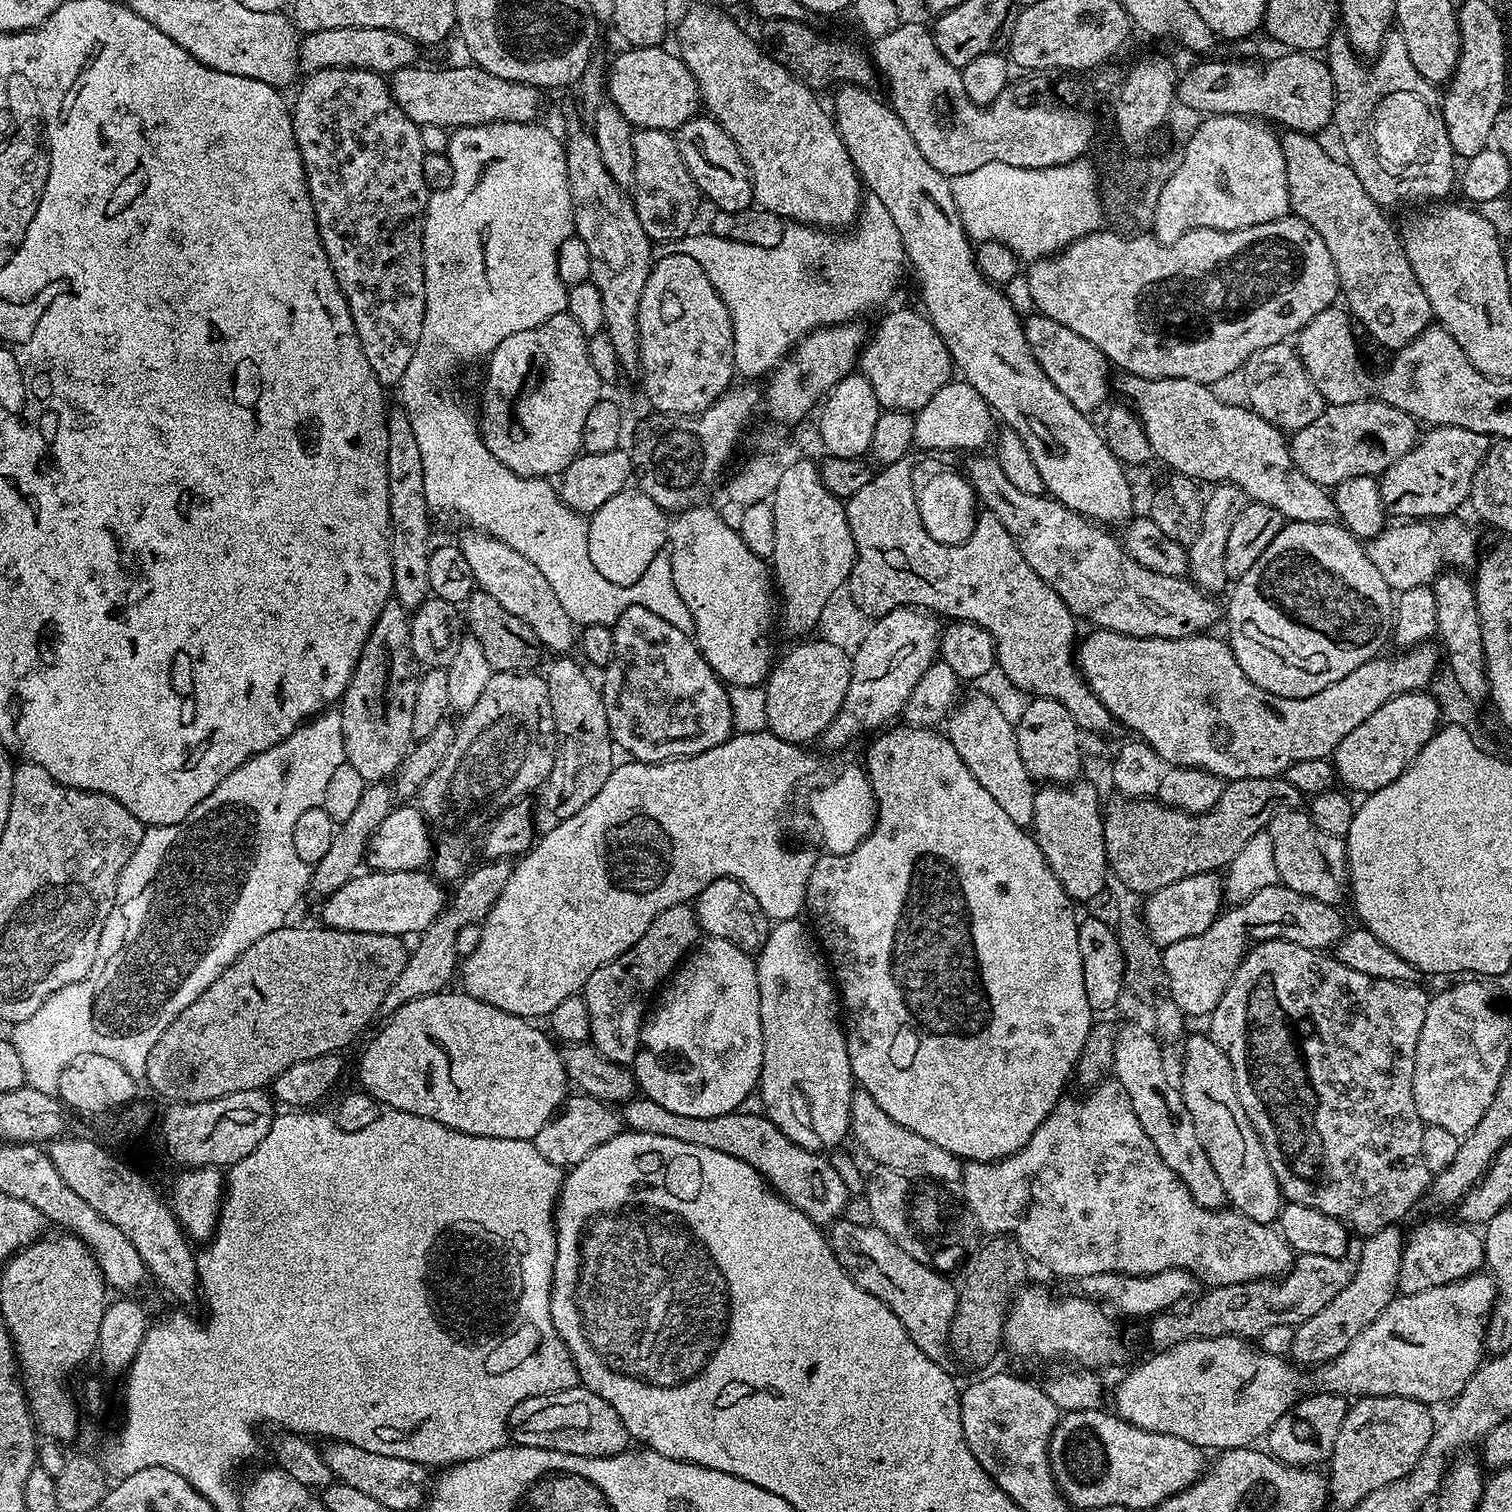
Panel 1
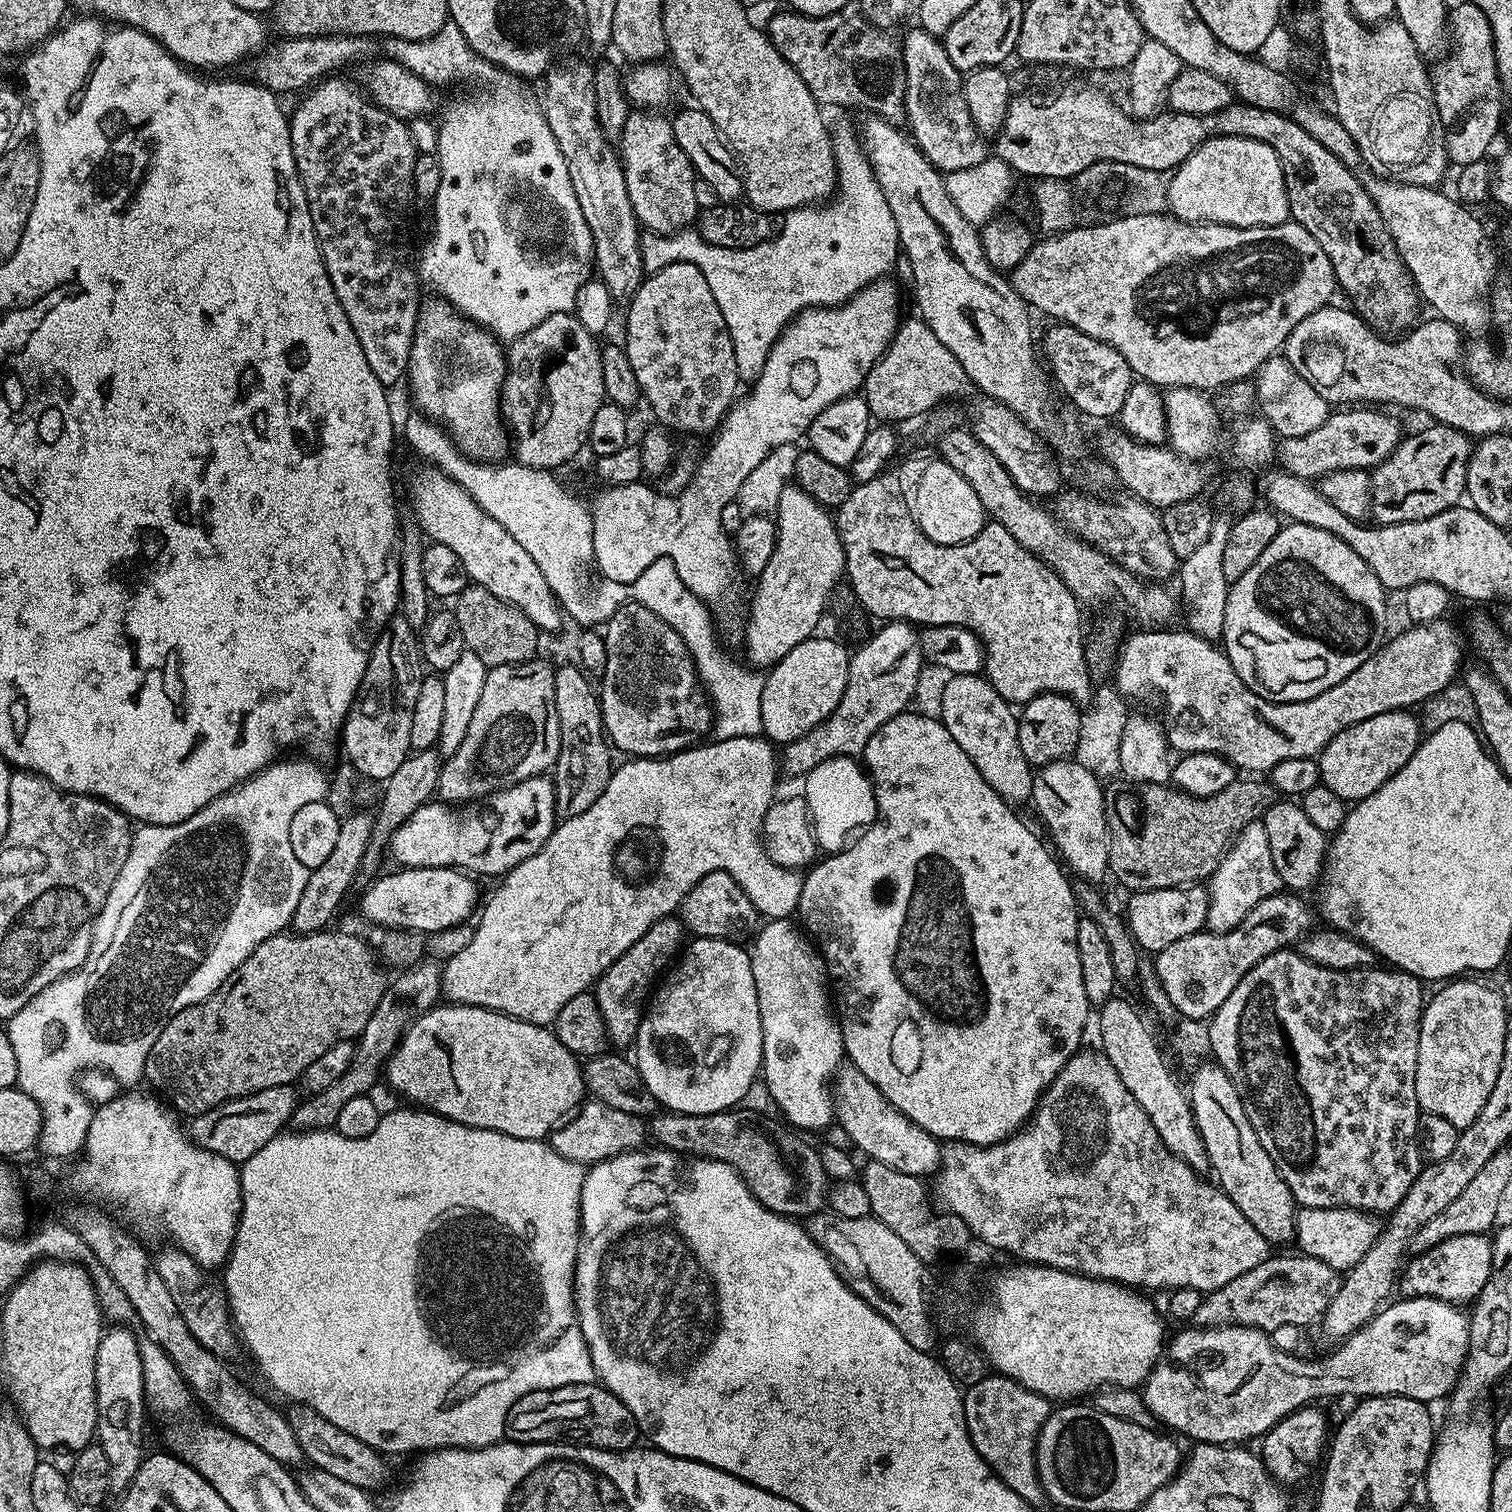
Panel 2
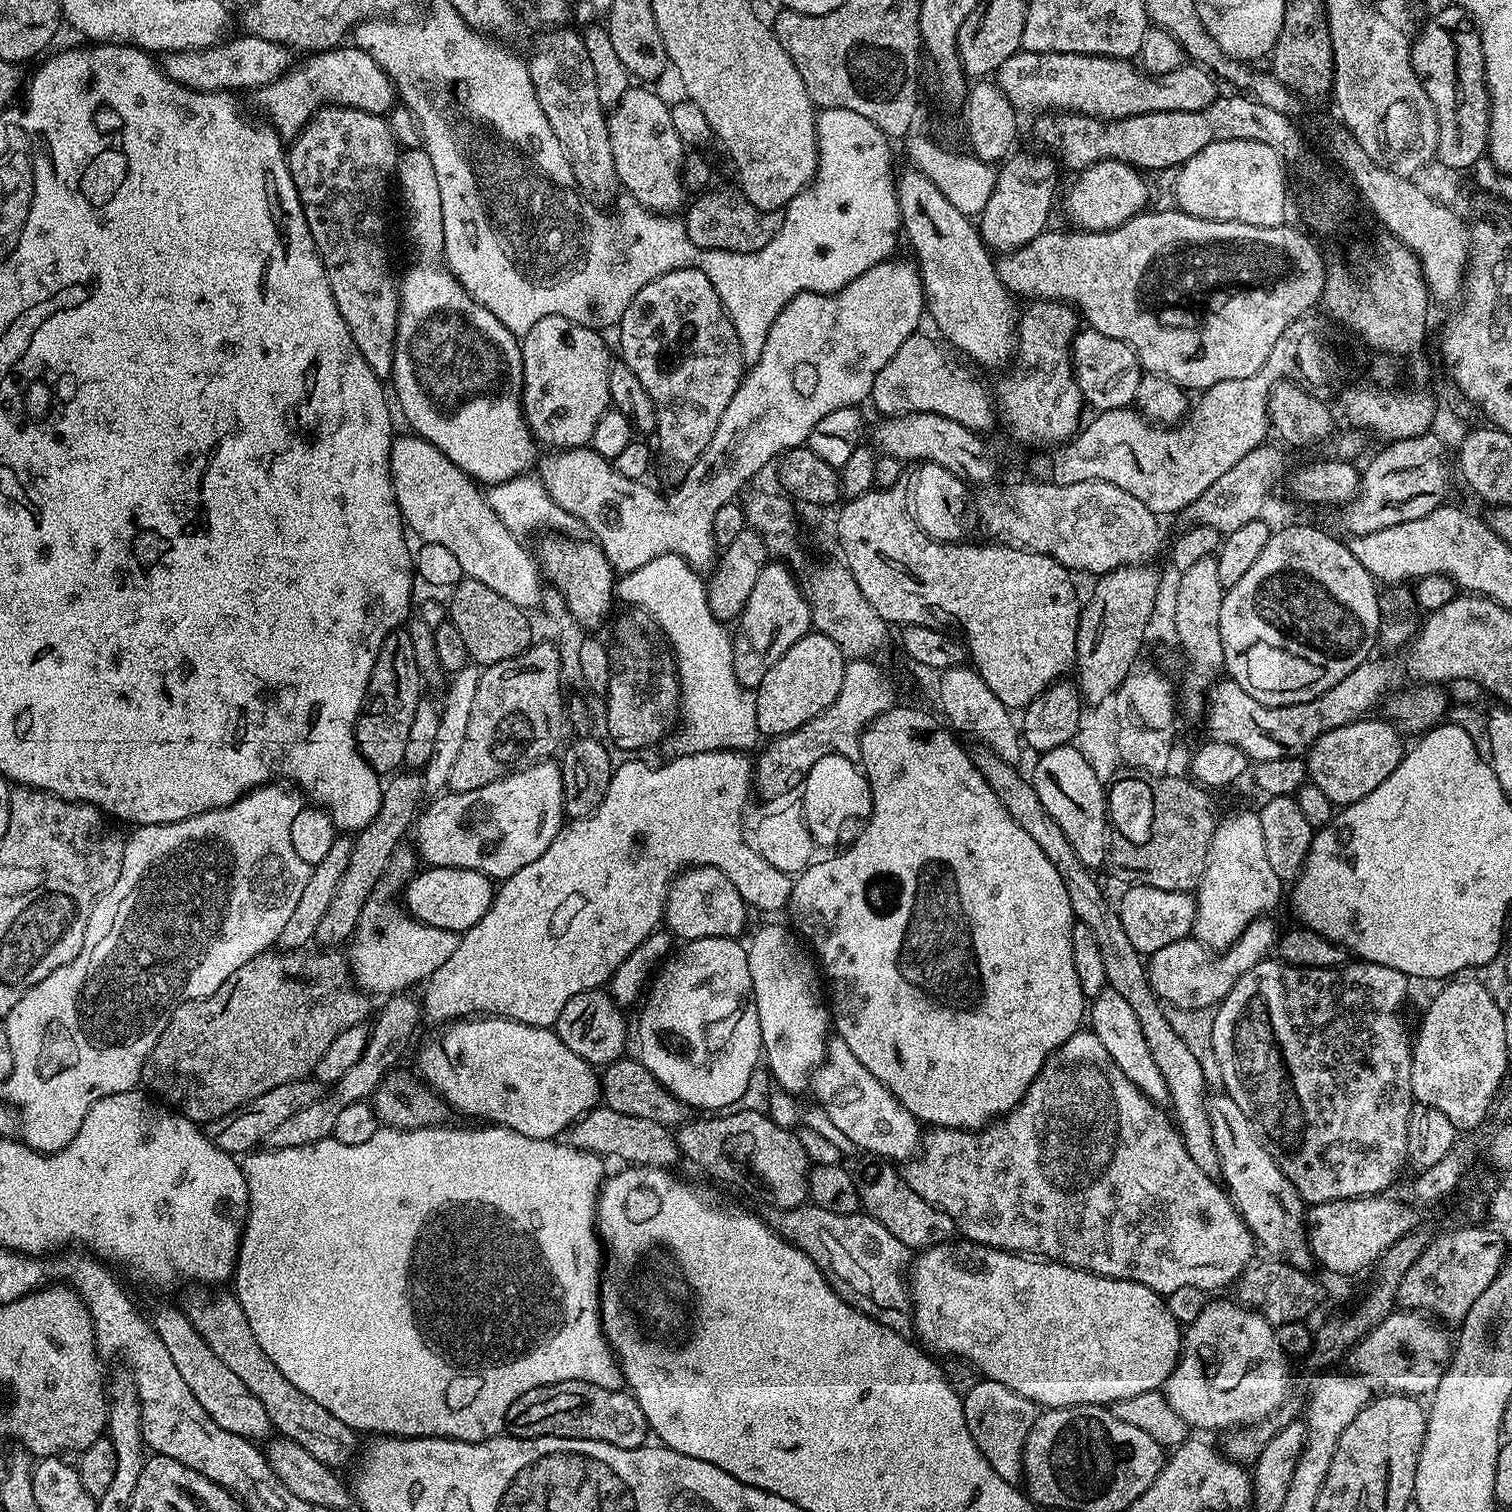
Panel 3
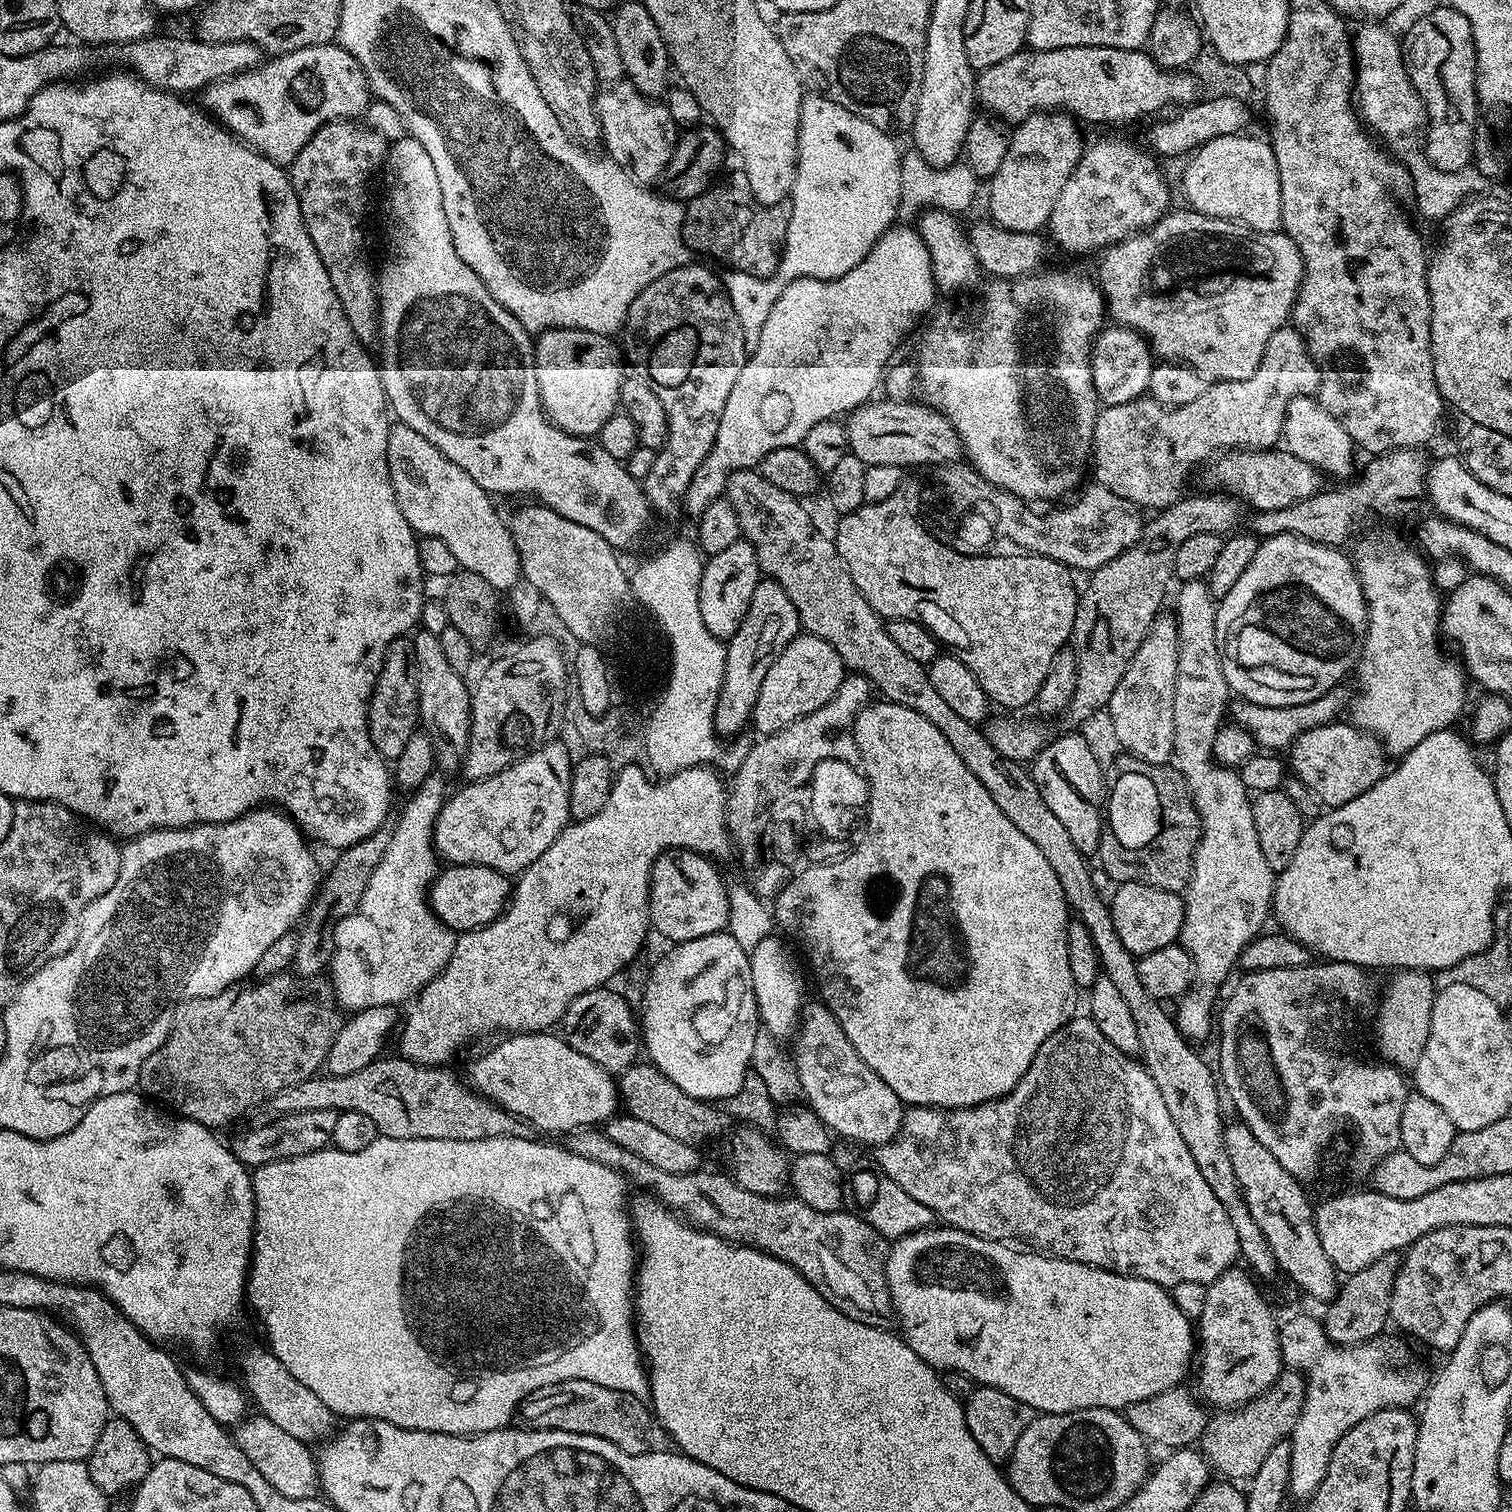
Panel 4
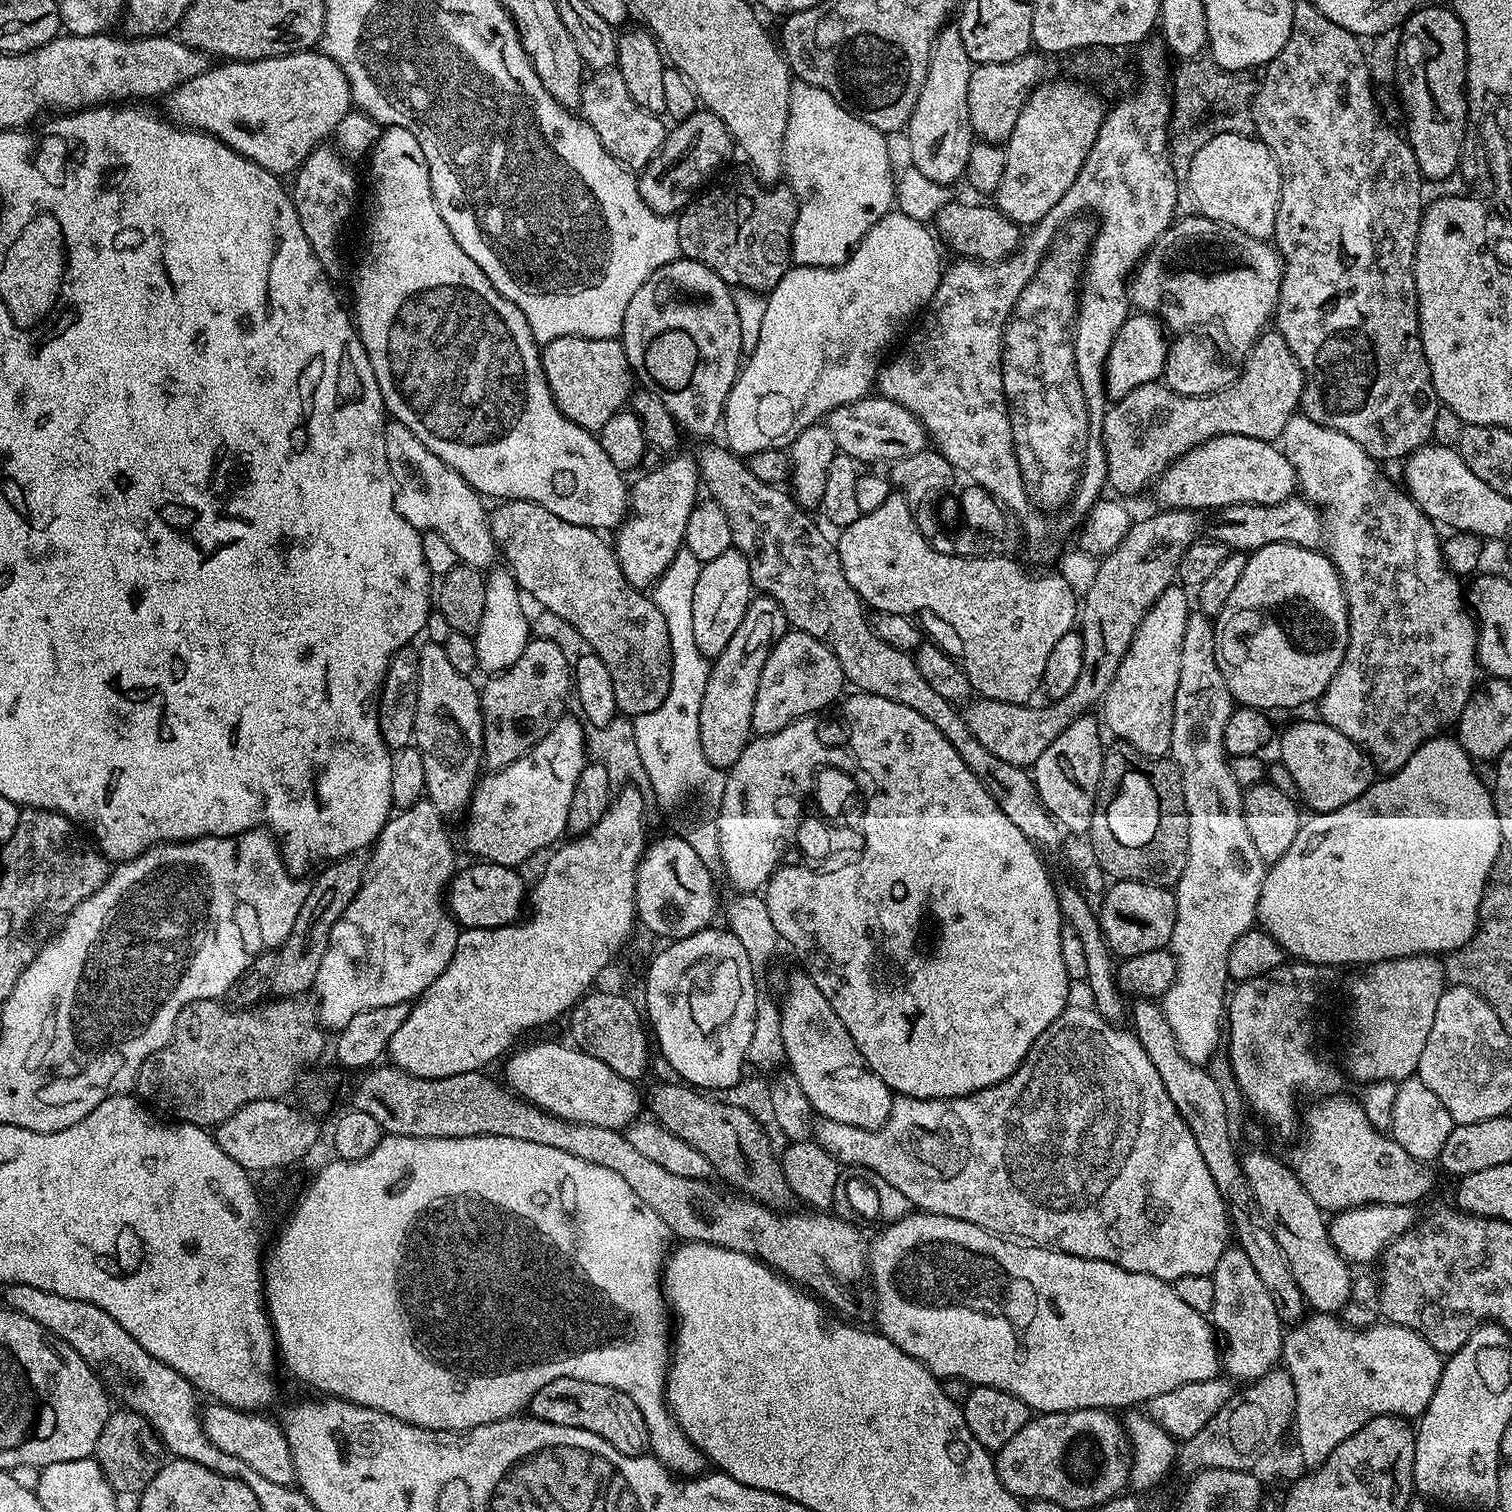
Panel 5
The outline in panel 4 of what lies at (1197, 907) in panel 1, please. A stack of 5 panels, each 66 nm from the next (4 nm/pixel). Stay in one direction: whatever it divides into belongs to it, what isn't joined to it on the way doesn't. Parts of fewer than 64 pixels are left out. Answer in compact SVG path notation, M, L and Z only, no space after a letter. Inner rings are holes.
M1121 883L1117 888L1120 889L1110 896L1114 930L1118 930L1122 946L1126 946L1132 956L1139 958L1154 954L1154 950L1162 950L1162 946L1179 941L1184 925L1184 897L1181 893L1139 883Z

